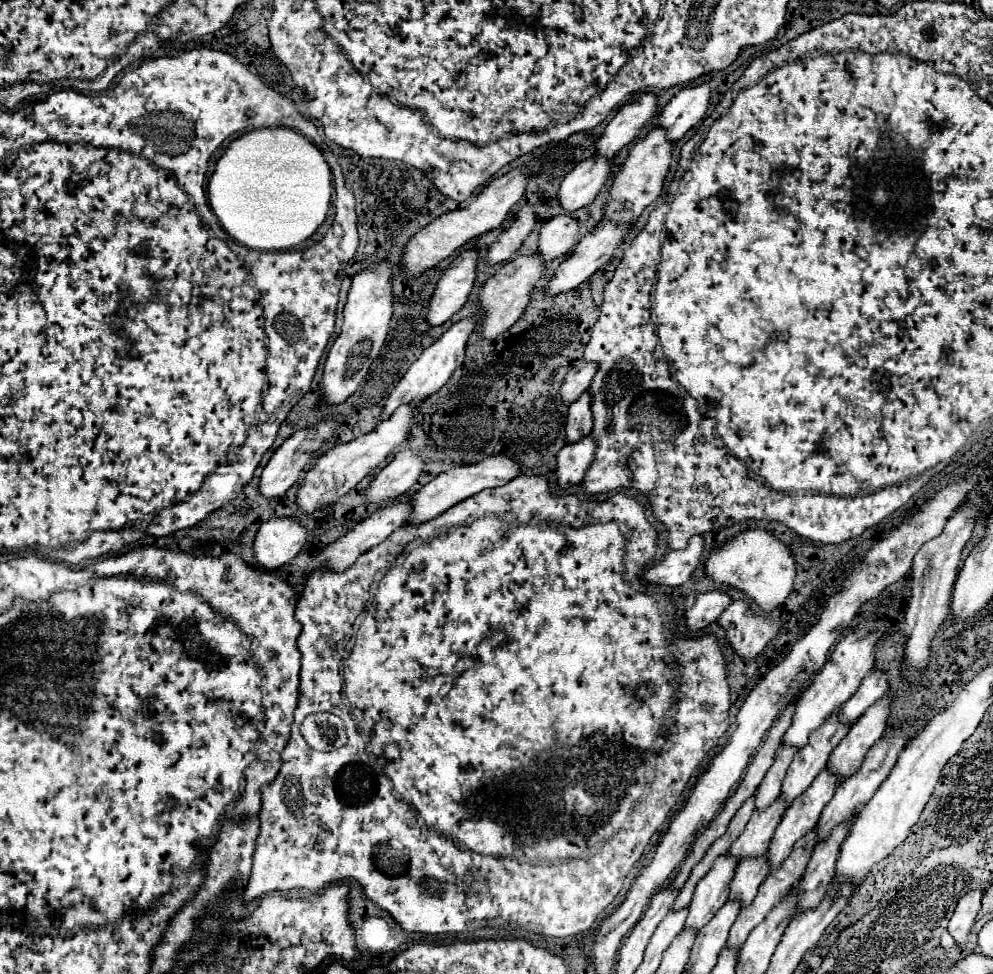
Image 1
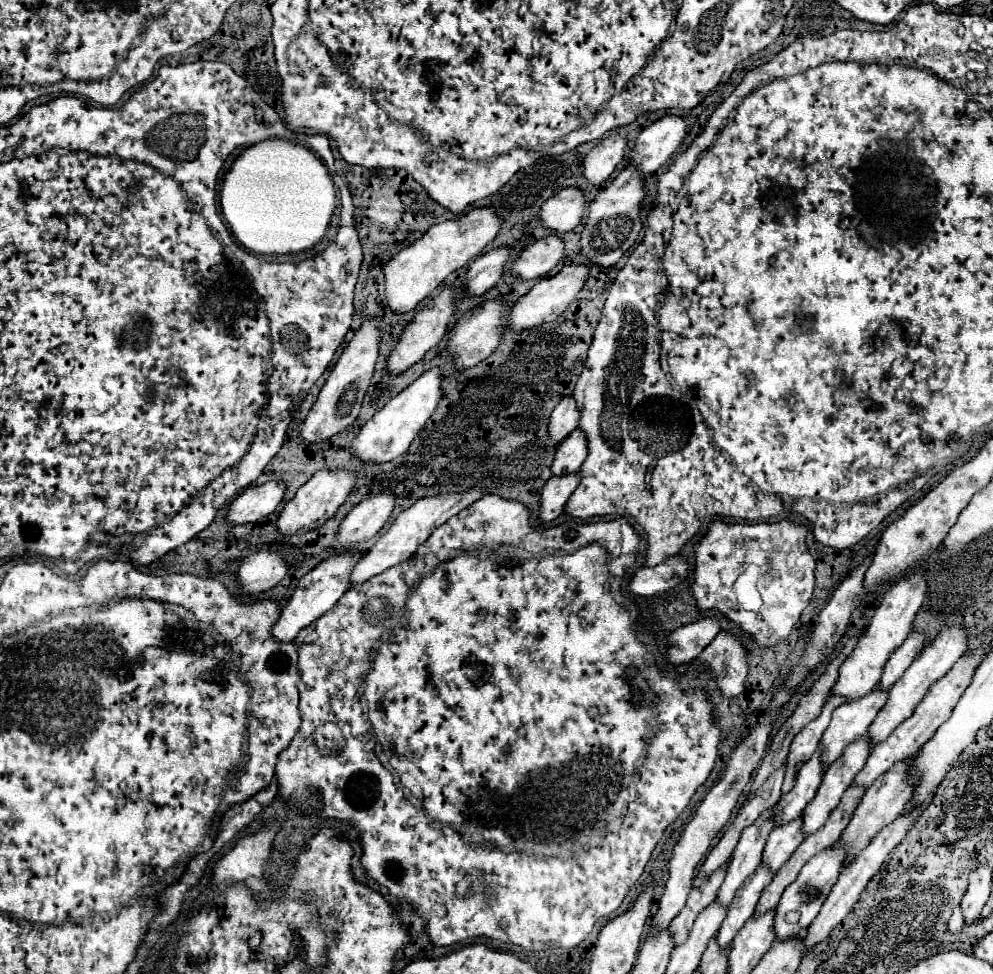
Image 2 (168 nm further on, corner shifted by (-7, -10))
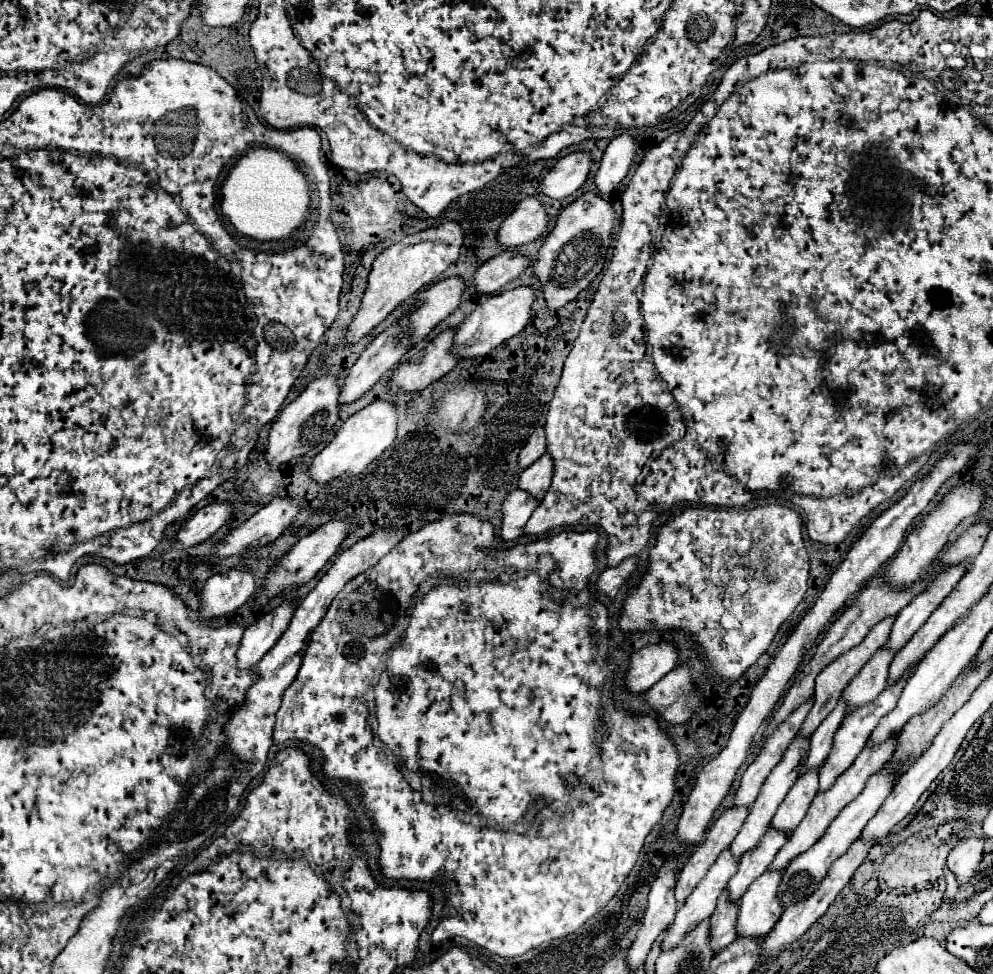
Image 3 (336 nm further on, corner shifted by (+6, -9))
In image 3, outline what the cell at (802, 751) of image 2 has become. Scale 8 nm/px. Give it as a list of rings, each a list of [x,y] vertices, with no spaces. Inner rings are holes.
[[[885,617],[883,621],[879,621],[875,627],[871,627],[871,631],[867,633],[867,637],[865,637],[859,645],[855,645],[853,649],[849,649],[847,653],[843,653],[843,657],[837,657],[831,665],[827,665],[827,669],[823,669],[823,673],[819,673],[817,683],[815,683],[815,705],[813,705],[811,713],[807,715],[807,719],[805,719],[805,723],[803,723],[803,729],[799,731],[801,735],[811,735],[811,733],[819,727],[819,723],[833,711],[833,707],[837,705],[837,701],[839,701],[839,697],[841,697],[841,691],[849,685],[849,681],[855,677],[855,673],[859,673],[859,669],[863,669],[863,665],[869,661],[869,657],[871,657],[879,647],[883,647],[883,645],[887,643],[893,621],[895,621],[895,617]]]

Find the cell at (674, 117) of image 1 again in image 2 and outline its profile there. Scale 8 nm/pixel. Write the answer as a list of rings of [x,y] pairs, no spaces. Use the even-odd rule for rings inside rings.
[[[666,114],[640,132],[634,152],[630,154],[630,162],[636,164],[642,174],[654,174],[678,152],[688,136],[688,128],[688,118]]]

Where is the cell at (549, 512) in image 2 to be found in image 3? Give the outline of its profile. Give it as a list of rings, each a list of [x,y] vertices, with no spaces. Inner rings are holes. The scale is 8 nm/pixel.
[[[521,489],[511,491],[501,505],[501,517],[503,517],[501,519],[503,521],[501,539],[513,541],[519,535],[523,535],[523,527],[537,505],[539,505],[539,501],[531,501],[531,497],[527,497],[527,493],[523,493]]]

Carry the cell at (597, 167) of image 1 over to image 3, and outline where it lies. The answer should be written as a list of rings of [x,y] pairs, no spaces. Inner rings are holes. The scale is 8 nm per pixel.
[[[527,197],[501,223],[497,231],[497,241],[505,249],[515,249],[519,245],[539,239],[545,231],[547,231],[547,213],[541,201],[537,197]]]

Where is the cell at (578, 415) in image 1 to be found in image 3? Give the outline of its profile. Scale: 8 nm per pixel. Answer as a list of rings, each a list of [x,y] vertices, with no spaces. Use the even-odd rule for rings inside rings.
[[[547,453],[539,457],[531,467],[527,467],[519,477],[519,489],[527,491],[529,497],[541,499],[551,485],[551,457]]]

